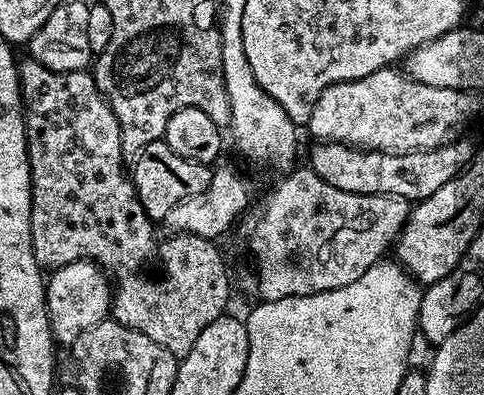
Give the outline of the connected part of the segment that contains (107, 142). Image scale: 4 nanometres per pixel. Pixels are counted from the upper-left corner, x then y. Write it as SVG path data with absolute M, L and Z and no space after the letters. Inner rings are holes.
M25 60L17 67L17 75L21 81L21 105L25 108L25 139L27 140L27 152L29 153L29 167L31 168L31 184L33 195L31 196L31 240L33 241L33 255L38 266L42 268L56 268L67 264L71 260L92 260L105 271L111 279L111 293L113 305L111 307L112 321L123 324L135 332L143 332L147 340L155 340L167 352L171 352L179 360L191 352L195 340L199 340L199 332L211 324L211 320L221 317L226 313L229 302L229 270L225 267L225 258L216 241L195 236L194 234L170 233L170 238L160 242L157 234L153 231L154 219L147 216L143 204L139 200L137 190L133 186L133 179L127 173L127 162L121 159L121 129L115 112L107 104L107 100L97 91L97 82L88 69L76 70L75 72L55 72L43 64L32 60Z

